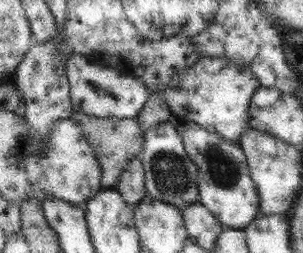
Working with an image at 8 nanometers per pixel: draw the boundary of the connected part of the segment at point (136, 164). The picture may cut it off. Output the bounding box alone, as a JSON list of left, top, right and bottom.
[115,156,146,209]

